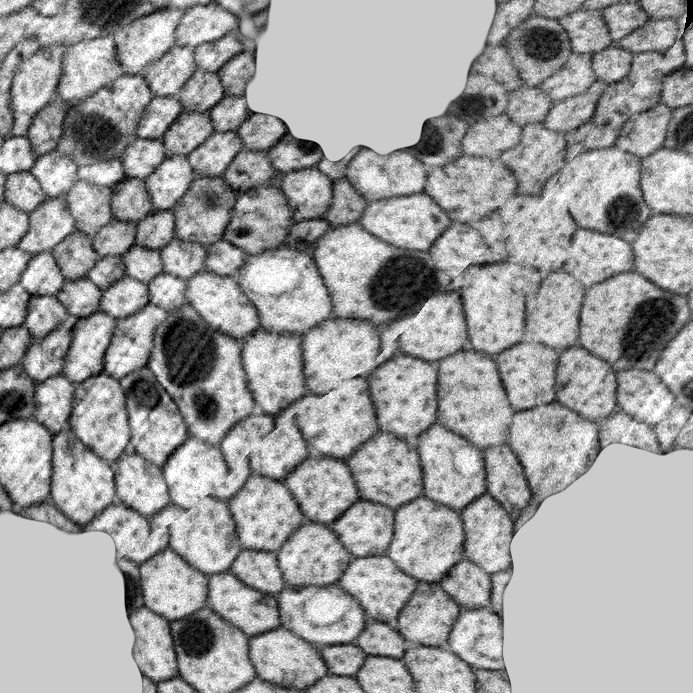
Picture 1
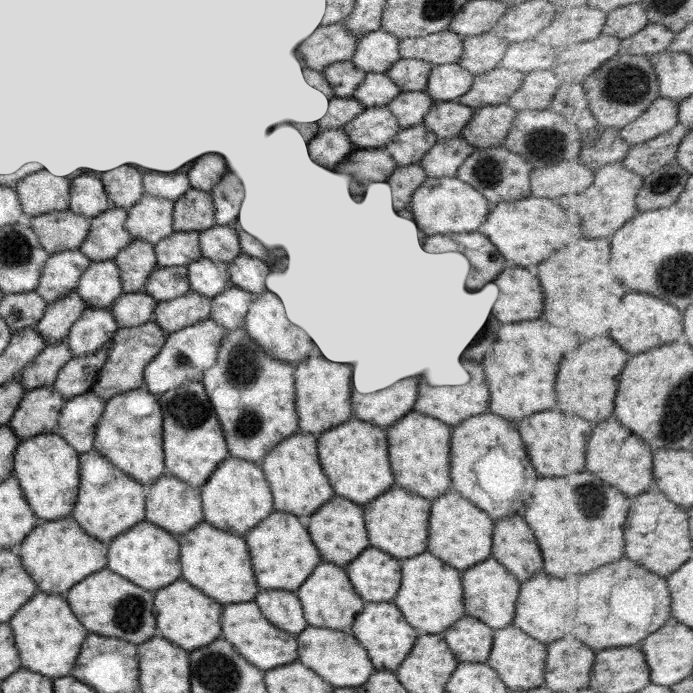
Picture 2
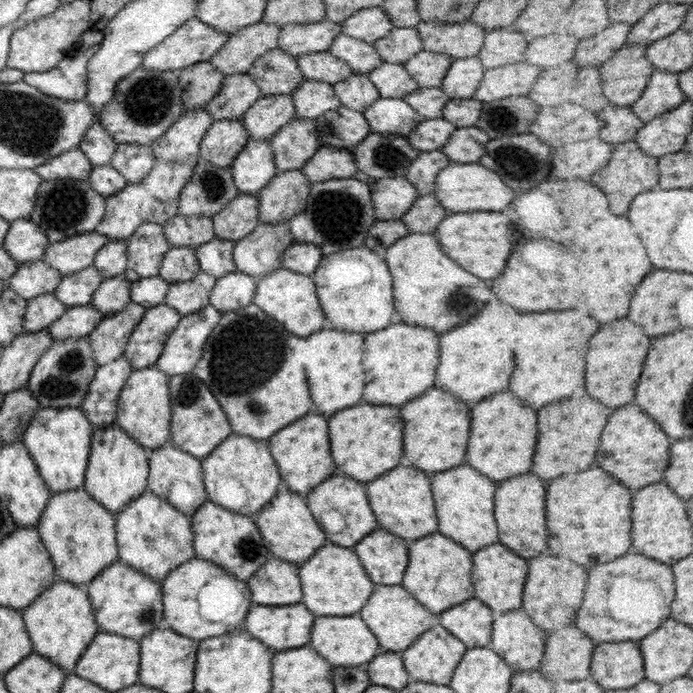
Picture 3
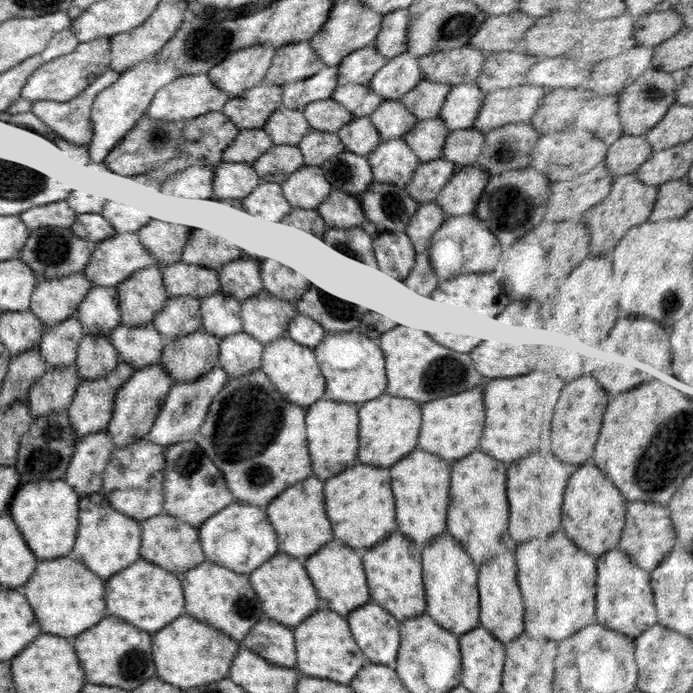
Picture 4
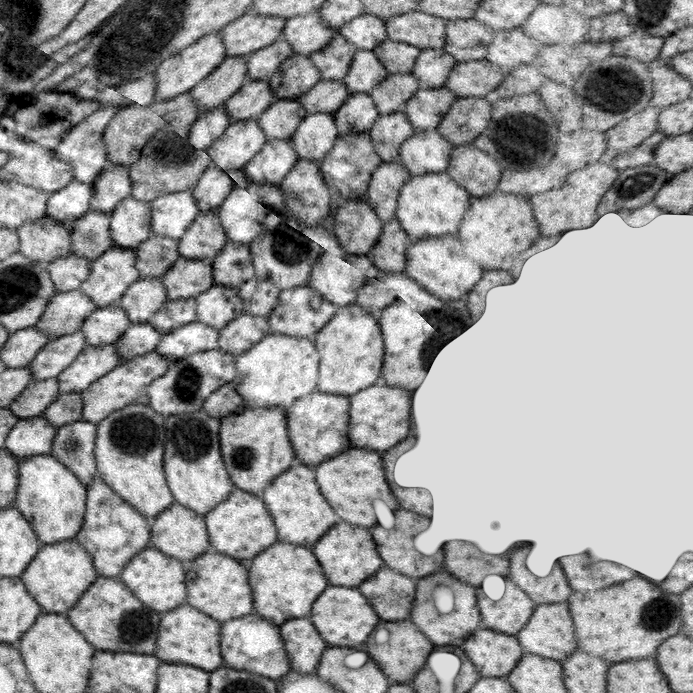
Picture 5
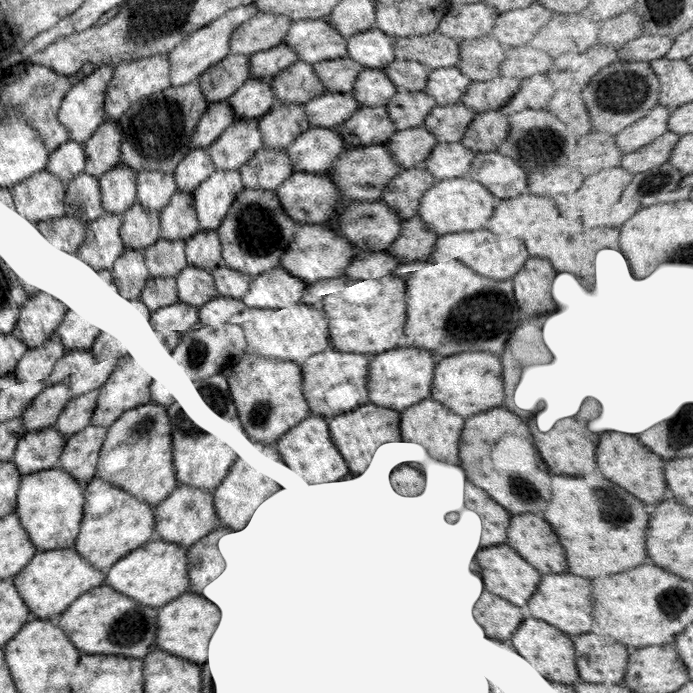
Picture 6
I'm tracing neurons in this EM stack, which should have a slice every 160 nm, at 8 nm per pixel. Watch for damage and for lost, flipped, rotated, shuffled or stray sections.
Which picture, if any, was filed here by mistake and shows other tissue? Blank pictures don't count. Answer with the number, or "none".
none

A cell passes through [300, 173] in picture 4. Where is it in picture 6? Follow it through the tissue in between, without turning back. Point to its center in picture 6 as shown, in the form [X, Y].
[266, 169]

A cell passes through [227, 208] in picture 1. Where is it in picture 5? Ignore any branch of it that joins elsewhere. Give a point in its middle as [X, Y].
[285, 252]

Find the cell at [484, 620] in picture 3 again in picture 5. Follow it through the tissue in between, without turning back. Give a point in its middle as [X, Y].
[493, 654]

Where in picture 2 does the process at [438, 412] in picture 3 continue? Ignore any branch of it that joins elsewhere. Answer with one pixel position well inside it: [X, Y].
[419, 447]

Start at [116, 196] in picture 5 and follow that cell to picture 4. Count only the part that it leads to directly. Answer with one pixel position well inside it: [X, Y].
[149, 145]

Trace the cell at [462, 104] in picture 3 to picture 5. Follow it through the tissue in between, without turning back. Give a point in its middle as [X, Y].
[426, 110]

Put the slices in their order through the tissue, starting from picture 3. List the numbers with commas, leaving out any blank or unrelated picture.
3, 4, 1, 2, 6, 5

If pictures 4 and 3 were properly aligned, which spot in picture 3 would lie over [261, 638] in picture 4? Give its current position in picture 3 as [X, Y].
[267, 587]

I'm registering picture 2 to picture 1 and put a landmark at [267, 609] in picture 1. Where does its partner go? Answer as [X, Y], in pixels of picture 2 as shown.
[288, 642]

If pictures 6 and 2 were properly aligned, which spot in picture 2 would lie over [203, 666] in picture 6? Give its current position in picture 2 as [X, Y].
[191, 659]

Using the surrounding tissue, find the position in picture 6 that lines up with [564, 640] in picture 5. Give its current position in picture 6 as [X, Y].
[572, 621]

